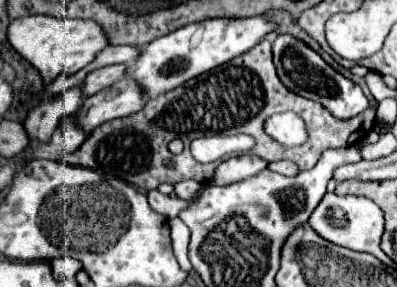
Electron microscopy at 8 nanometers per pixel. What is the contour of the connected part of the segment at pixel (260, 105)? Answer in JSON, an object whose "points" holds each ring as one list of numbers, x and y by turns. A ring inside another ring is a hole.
{"points":[[263,38,261,44,253,46,249,52,233,58,231,62,221,64,213,68,211,72,205,72,185,82,183,86,155,100,149,100,143,110,131,116,101,124,99,128,91,132,91,136,85,138,79,150,65,156,65,162,73,166,85,166,91,170,99,168,103,174,117,176,143,190,145,188,153,190,161,182,169,182,169,184,177,184,181,180,209,182,213,178,215,166,201,164,193,156,189,156,191,140,199,136,213,136,213,134,219,134,219,136,249,134,257,140,253,154,257,154,259,158,267,162,293,160,299,164,299,170,309,170,317,164,317,160,327,148,341,148,361,140,363,132,371,130,373,122,375,122,373,112,357,114,349,120,337,120,333,118,331,112,325,112,321,104,309,102,307,98,287,89,276,74,272,43,267,38],[287,110,297,112,307,122,307,130,309,130,307,146,283,148,271,136,263,134,265,118,277,112,287,112],[173,138,181,138,185,142,185,148,181,154,177,154,177,160,173,160,175,168,167,168,165,162,173,158,167,146]]}

